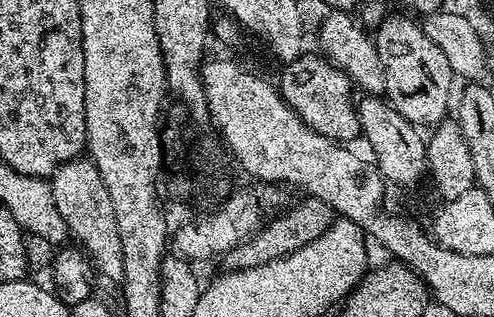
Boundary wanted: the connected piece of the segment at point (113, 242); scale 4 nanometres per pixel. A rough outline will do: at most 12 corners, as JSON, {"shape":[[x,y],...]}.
{"shape":[[88,158],[51,177],[55,206],[96,275],[123,276],[111,194]]}

